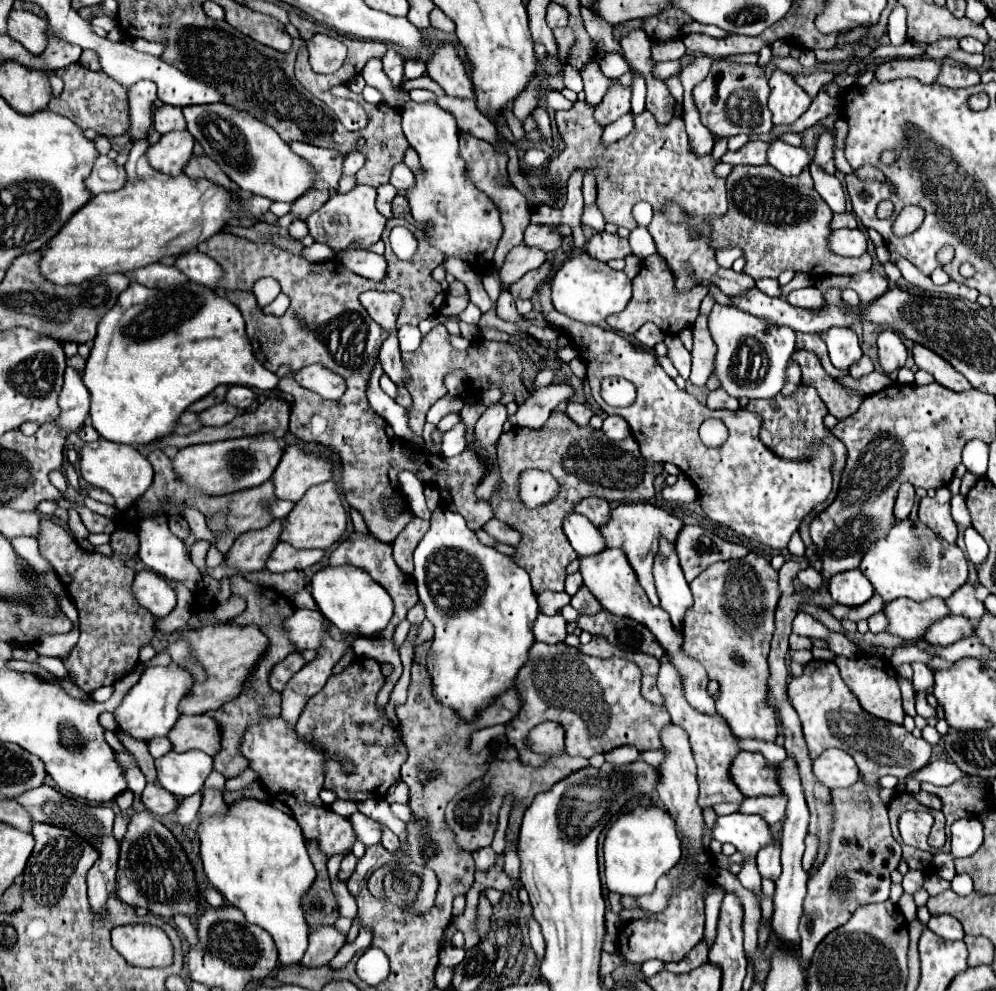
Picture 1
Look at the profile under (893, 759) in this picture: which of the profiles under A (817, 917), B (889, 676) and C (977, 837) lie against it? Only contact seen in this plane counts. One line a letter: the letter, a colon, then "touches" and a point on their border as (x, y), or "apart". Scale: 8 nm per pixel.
A: touches (867, 782)
B: touches (858, 700)
C: apart

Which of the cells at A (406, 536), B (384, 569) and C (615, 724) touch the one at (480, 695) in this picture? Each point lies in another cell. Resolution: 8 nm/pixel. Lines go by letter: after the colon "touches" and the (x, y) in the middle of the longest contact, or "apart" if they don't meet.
A: touches (422, 538)
B: touches (416, 589)
C: touches (523, 663)

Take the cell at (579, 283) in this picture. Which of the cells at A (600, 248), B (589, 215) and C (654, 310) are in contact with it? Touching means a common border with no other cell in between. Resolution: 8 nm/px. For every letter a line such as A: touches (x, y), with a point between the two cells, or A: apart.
A: touches (593, 257)
B: apart
C: touches (625, 305)

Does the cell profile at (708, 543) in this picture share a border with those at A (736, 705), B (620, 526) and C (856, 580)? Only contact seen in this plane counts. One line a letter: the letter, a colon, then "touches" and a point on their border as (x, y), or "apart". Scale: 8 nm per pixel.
A: touches (719, 561)
B: touches (679, 531)
C: apart

